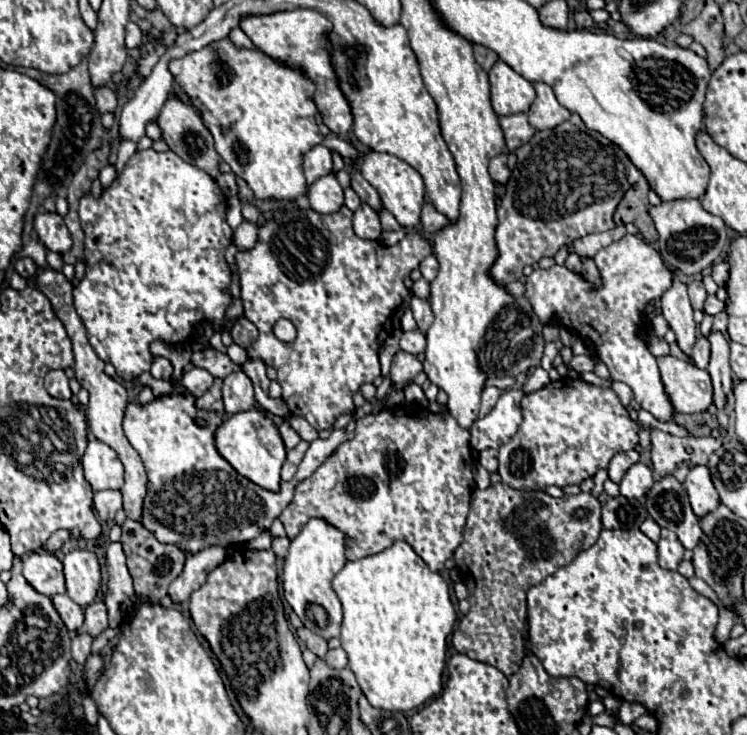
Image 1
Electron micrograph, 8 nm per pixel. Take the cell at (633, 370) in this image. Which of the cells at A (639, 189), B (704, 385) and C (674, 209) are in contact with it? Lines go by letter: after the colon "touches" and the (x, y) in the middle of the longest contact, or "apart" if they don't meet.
A: touches (648, 242)
B: touches (663, 386)
C: touches (661, 257)

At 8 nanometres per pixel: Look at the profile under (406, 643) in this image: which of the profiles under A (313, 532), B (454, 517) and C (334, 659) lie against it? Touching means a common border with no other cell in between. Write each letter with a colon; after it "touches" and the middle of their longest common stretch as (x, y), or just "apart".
A: touches (338, 597)
B: touches (410, 547)
C: touches (346, 655)

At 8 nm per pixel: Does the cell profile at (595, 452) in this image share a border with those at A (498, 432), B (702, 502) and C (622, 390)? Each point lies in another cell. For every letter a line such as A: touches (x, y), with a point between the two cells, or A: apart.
A: touches (518, 426)
B: apart
C: touches (618, 397)

